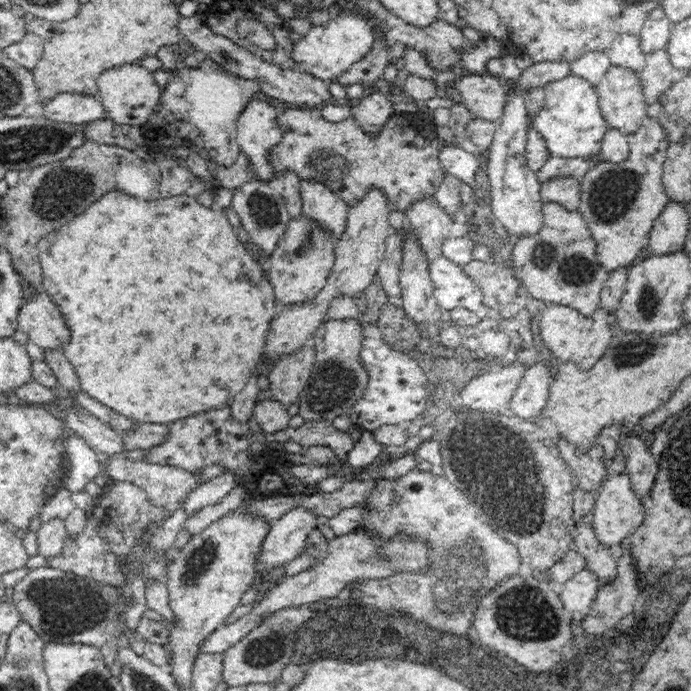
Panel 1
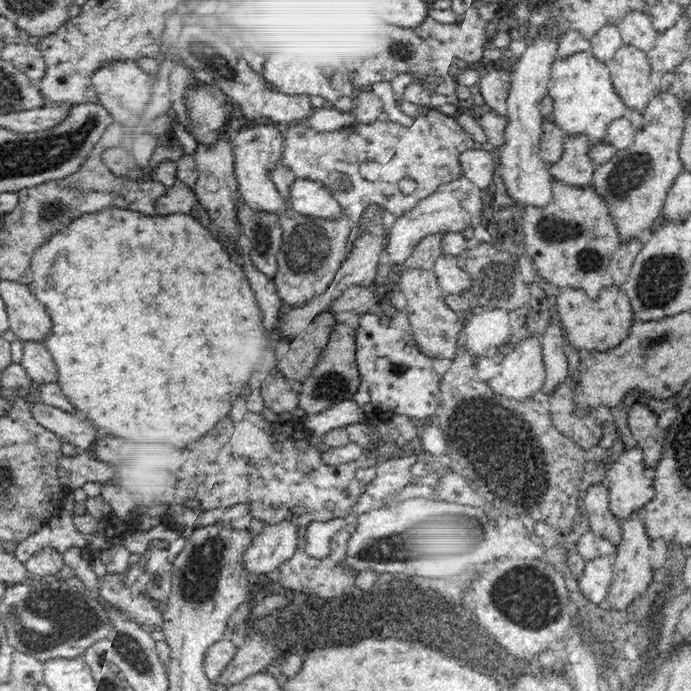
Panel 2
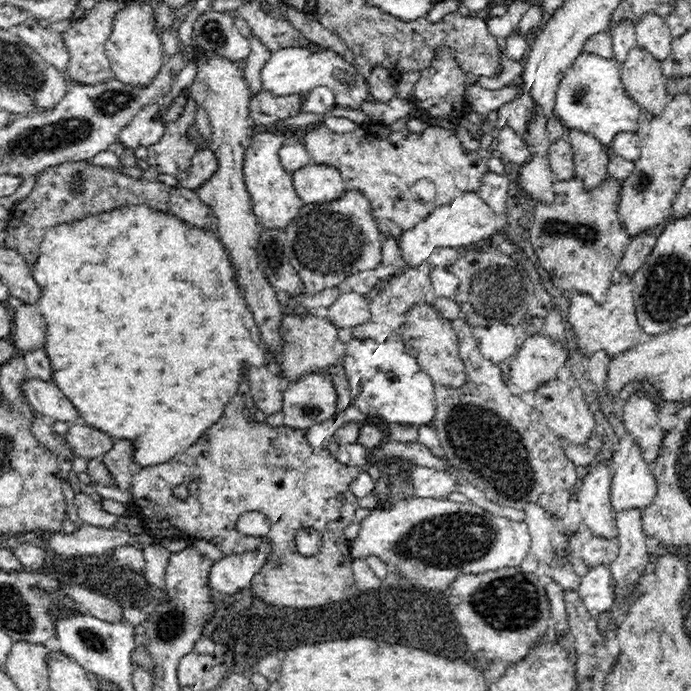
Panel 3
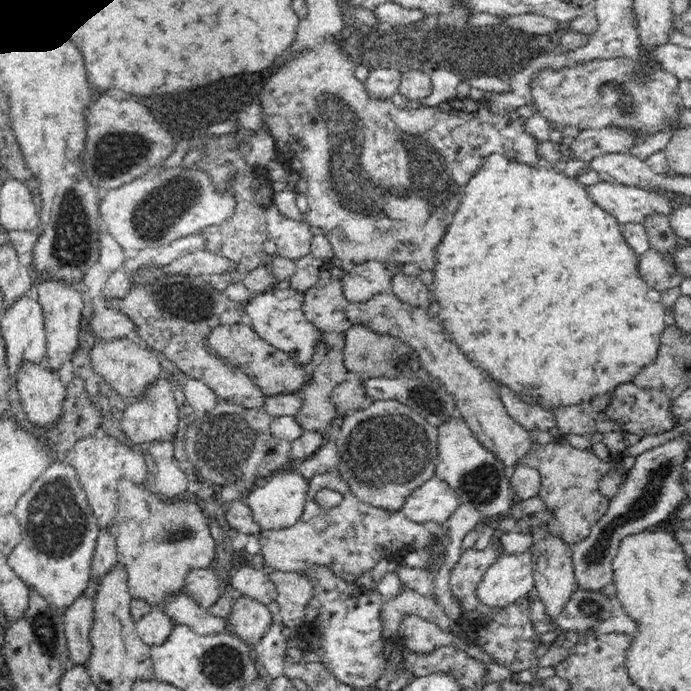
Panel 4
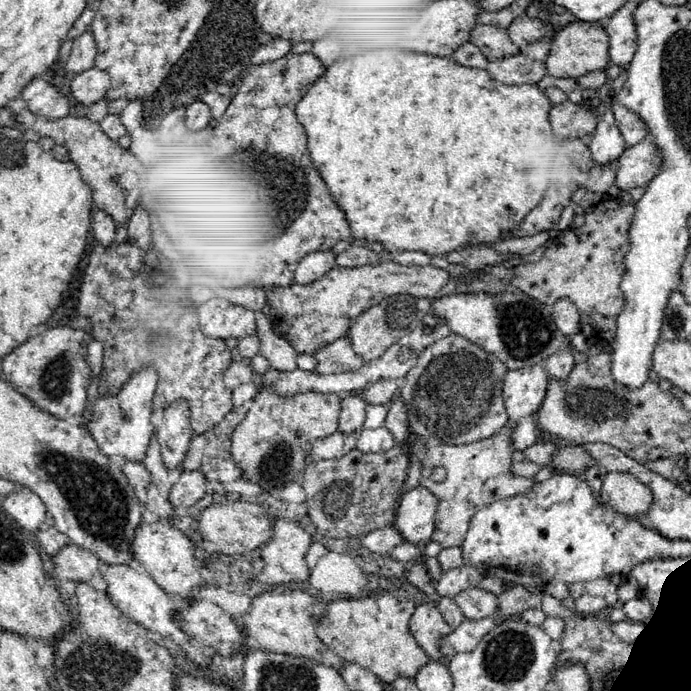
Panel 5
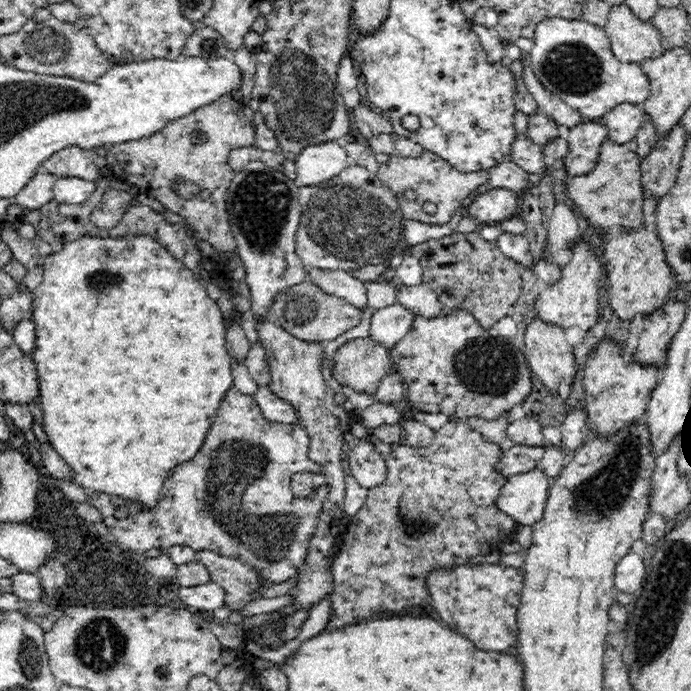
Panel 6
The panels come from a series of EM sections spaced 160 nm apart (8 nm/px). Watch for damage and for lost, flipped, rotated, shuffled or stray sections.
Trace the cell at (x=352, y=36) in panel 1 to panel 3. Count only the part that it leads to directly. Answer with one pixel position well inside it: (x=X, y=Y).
(x=290, y=72)

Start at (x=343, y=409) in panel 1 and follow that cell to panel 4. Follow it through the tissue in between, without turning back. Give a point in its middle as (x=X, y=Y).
(x=363, y=281)

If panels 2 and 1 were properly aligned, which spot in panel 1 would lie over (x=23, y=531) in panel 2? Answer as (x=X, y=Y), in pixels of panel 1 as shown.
(x=28, y=521)

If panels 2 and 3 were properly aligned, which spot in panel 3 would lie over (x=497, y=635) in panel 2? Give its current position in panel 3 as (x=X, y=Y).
(x=482, y=645)

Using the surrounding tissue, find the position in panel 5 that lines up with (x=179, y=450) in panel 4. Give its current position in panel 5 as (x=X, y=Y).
(x=314, y=540)

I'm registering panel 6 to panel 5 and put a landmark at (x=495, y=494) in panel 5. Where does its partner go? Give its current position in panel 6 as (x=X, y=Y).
(x=422, y=149)

